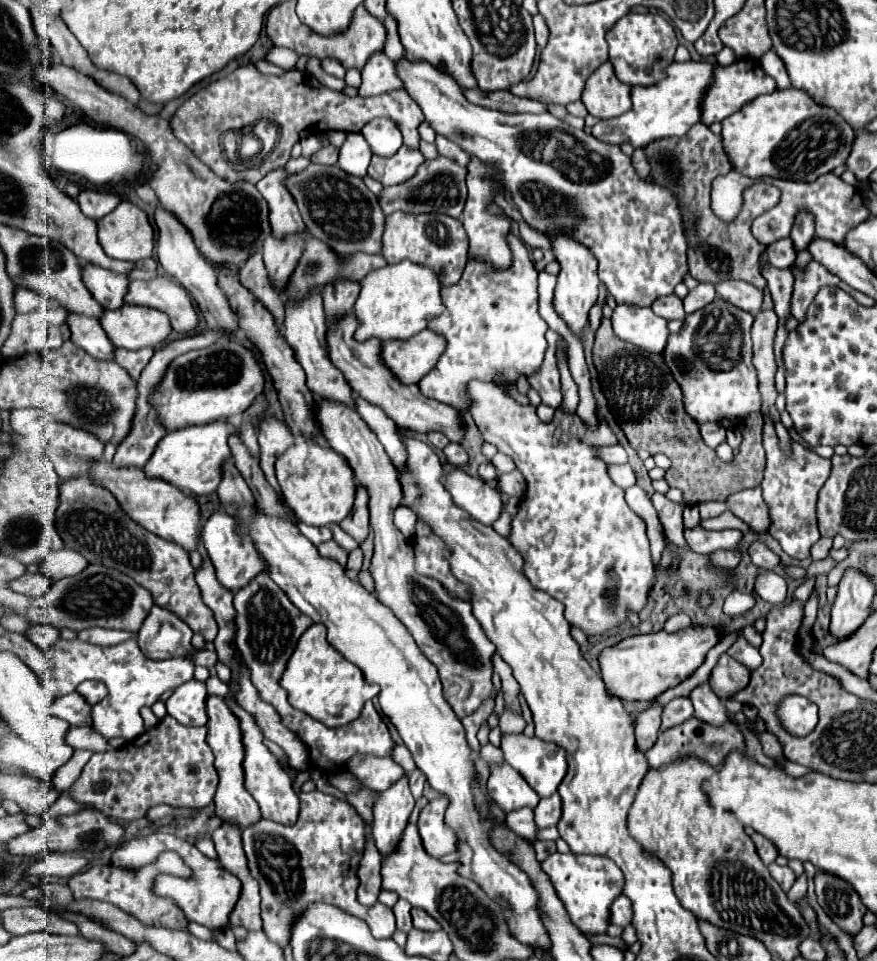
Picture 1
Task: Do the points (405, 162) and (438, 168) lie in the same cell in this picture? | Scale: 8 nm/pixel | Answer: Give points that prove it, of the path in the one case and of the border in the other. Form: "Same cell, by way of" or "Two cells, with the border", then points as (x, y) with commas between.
Two cells, with the border (385, 187), (407, 182), (414, 176), (416, 170), (419, 170), (419, 167), (423, 165), (425, 159)

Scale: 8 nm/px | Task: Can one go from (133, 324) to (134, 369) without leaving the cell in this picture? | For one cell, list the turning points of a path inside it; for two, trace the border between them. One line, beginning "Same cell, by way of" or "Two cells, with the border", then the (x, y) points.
Two cells, with the border (116, 348), (125, 348), (126, 350), (131, 351), (141, 350), (145, 347), (156, 348)

